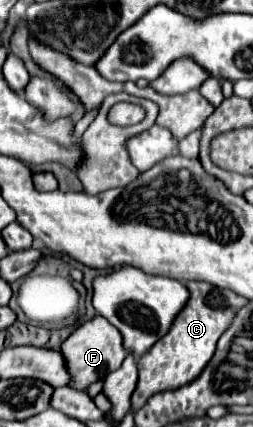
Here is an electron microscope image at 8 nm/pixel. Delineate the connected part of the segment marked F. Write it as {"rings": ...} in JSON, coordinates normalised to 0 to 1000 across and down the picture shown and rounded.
{"rings":[[[379,735],[364,749],[316,759],[253,801],[245,801],[245,834],[261,843],[261,867],[277,881],[277,909],[340,918],[356,899],[411,890],[435,871],[451,871],[506,824],[482,810],[482,787],[474,778],[395,735]]]}

